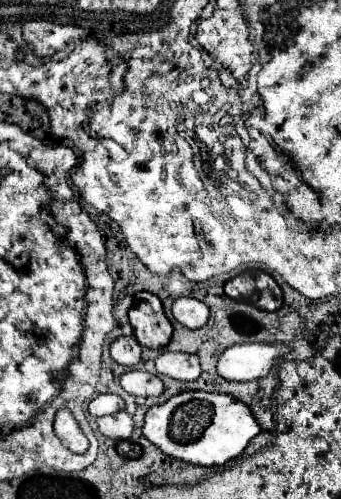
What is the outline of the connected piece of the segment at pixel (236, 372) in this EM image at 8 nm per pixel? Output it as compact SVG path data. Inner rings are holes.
M241 343L223 351L217 361L217 373L225 381L257 381L269 373L273 363L287 353L285 345L269 343Z

